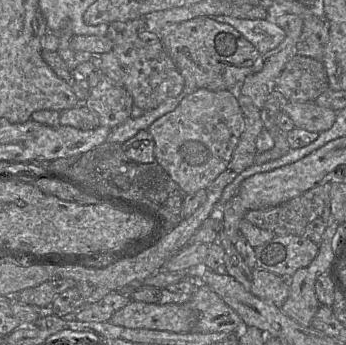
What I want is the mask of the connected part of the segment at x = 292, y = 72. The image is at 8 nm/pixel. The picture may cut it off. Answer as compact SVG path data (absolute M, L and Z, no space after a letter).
M295 55L280 73L275 93L287 101L314 101L329 89L328 76L321 61L314 58Z

